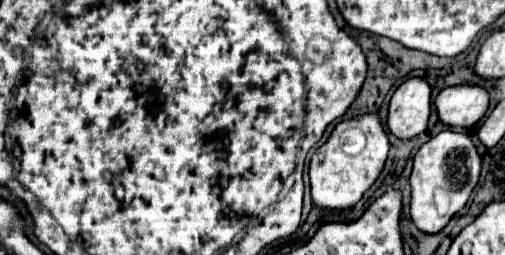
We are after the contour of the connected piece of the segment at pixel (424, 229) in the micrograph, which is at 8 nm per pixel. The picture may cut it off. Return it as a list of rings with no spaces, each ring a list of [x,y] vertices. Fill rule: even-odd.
[[[443,131],[427,141],[413,159],[411,171],[411,221],[421,233],[439,233],[451,217],[465,207],[481,173],[481,157],[465,133]]]

